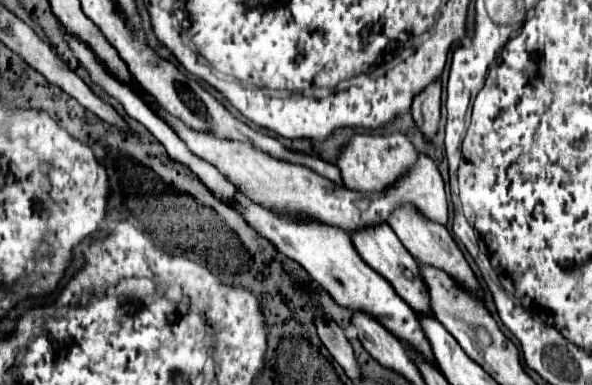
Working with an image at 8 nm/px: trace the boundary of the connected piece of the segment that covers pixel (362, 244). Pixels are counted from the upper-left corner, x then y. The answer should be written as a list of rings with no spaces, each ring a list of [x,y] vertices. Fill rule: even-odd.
[[[382,224],[382,226],[368,228],[368,230],[362,230],[362,232],[358,232],[358,234],[352,234],[352,242],[354,242],[358,254],[362,256],[362,260],[364,260],[366,264],[370,264],[378,274],[382,274],[382,276],[392,284],[392,288],[400,294],[400,298],[412,306],[414,312],[432,316],[432,314],[430,314],[430,302],[426,302],[426,286],[424,286],[424,282],[422,282],[422,276],[418,274],[418,262],[416,262],[416,260],[412,258],[412,254],[402,246],[402,242],[400,242],[398,236],[390,230],[388,224]]]

